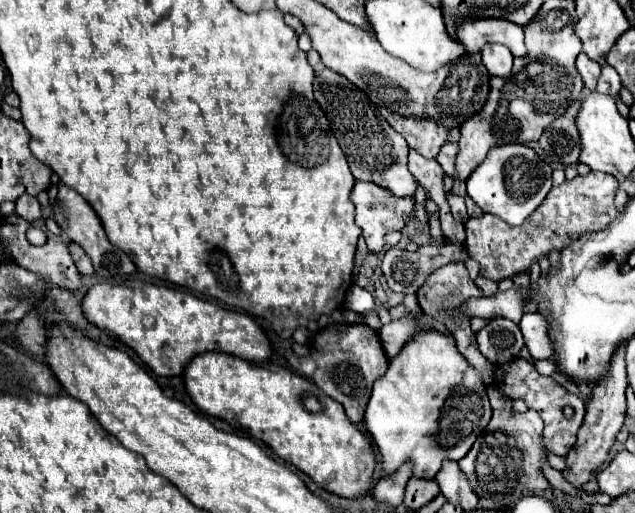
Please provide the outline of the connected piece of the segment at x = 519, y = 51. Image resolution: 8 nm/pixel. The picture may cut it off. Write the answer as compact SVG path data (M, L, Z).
M501 20L465 22L457 38L467 48L467 52L481 52L487 44L499 42L505 44L515 58L527 56L527 48L523 42L523 28L513 26L513 22L501 22Z

